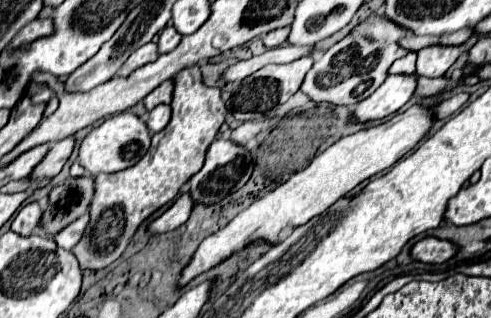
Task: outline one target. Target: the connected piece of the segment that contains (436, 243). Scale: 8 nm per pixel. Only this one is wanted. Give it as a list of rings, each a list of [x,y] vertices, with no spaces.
[[[425,237],[411,249],[411,257],[417,261],[423,261],[423,263],[437,265],[437,263],[445,263],[451,257],[455,257],[457,251],[459,251],[459,247],[453,245],[451,241]]]

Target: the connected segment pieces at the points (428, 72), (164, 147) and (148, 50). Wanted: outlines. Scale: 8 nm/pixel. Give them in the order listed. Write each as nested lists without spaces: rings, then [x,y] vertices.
[[[475,39],[467,41],[461,47],[427,47],[419,53],[419,59],[416,61],[416,74],[419,77],[439,77],[445,75],[447,69],[455,63],[455,59],[467,51],[471,45],[475,43]]]
[[[197,65],[181,69],[171,77],[171,81],[175,81],[171,101],[173,115],[169,125],[153,135],[147,155],[123,173],[101,173],[95,177],[95,195],[89,203],[89,223],[81,241],[71,249],[83,271],[105,269],[125,253],[139,225],[165,203],[175,199],[189,177],[203,167],[205,153],[225,121],[227,109],[221,91],[203,83]]]
[[[147,43],[143,47],[139,47],[137,51],[133,51],[129,55],[129,59],[121,65],[121,69],[115,73],[115,77],[129,77],[135,69],[155,61],[159,55],[157,55],[157,43]]]

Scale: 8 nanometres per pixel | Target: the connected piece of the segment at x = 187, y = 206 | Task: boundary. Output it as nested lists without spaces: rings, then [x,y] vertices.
[[[183,193],[159,219],[155,219],[149,227],[151,233],[167,233],[167,231],[173,231],[177,227],[181,227],[189,215],[191,215],[191,209],[193,209],[193,199],[191,199],[191,193]]]

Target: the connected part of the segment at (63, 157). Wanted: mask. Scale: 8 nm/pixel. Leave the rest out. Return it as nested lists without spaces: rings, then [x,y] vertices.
[[[75,137],[57,141],[53,145],[53,149],[47,153],[47,157],[43,159],[43,165],[39,165],[39,169],[35,169],[35,173],[31,177],[55,177],[67,163],[67,159],[71,157],[73,147],[75,147]]]

